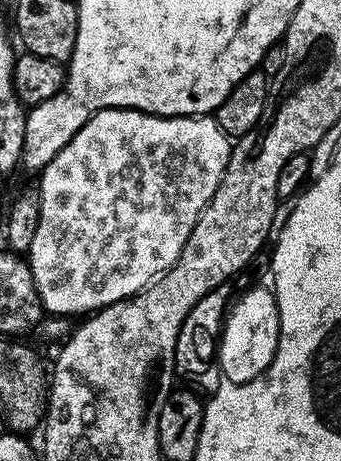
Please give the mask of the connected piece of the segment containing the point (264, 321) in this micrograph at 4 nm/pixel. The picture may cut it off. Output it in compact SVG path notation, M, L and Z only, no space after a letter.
M252 288L246 291L231 305L219 335L219 346L216 355L216 364L220 368L221 377L230 383L244 384L263 374L271 366L275 358L276 348L279 346L279 306L276 304L273 291L269 288Z

